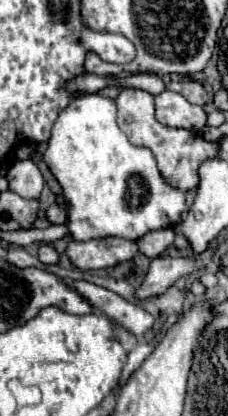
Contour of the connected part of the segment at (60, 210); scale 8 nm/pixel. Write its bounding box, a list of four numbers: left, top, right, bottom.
[46,203,66,225]

